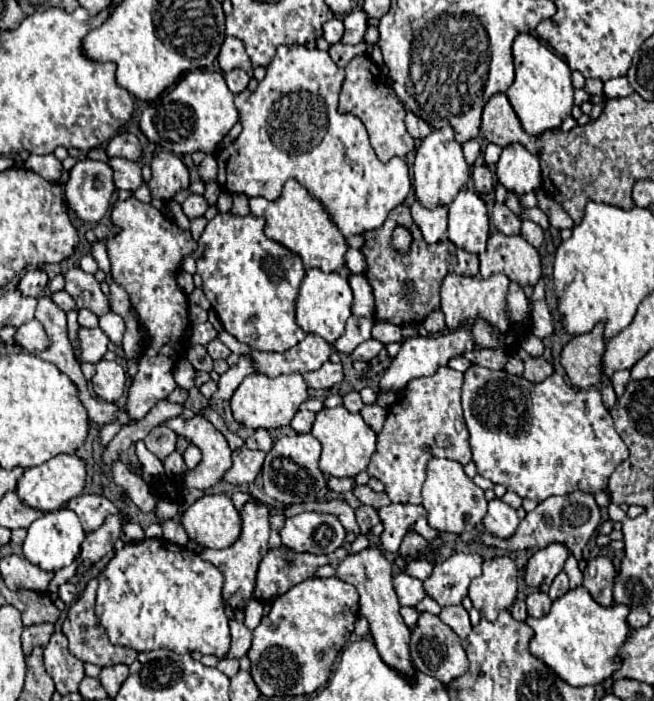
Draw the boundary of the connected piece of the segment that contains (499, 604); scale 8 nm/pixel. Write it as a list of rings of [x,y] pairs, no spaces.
[[[494,557],[482,563],[482,575],[472,579],[468,597],[484,619],[496,619],[516,599],[518,569],[510,557]]]

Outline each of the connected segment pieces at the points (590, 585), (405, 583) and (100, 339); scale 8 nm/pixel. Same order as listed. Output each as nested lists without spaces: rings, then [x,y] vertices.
[[[596,557],[592,565],[586,565],[584,569],[584,587],[594,597],[596,603],[602,607],[610,607],[614,603],[612,599],[612,579],[616,575],[616,569],[608,557]]]
[[[404,573],[394,575],[394,591],[400,599],[400,605],[408,605],[408,607],[414,607],[416,603],[420,603],[426,597],[422,581],[418,581],[410,575],[404,575]]]
[[[96,327],[96,329],[80,329],[78,331],[78,335],[80,335],[80,345],[82,345],[82,363],[98,363],[102,357],[104,357],[104,353],[108,351],[106,347],[108,347],[108,343],[110,343],[110,339],[108,339],[108,335],[100,329],[100,327]]]

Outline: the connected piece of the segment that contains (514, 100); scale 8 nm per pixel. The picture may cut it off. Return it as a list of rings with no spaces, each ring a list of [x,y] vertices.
[[[522,33],[514,39],[512,57],[516,67],[516,79],[512,87],[506,91],[506,95],[524,131],[530,135],[540,135],[548,129],[560,127],[562,121],[570,117],[574,107],[574,87],[570,79],[570,67],[566,65],[566,61],[552,53],[546,45],[542,45],[532,33]]]

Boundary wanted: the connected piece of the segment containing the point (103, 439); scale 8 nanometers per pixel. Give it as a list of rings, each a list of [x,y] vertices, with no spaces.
[[[110,421],[110,423],[102,425],[102,427],[100,427],[100,433],[98,433],[100,445],[106,447],[106,445],[114,439],[114,435],[116,435],[120,429],[122,429],[122,423],[120,423],[120,421]]]

